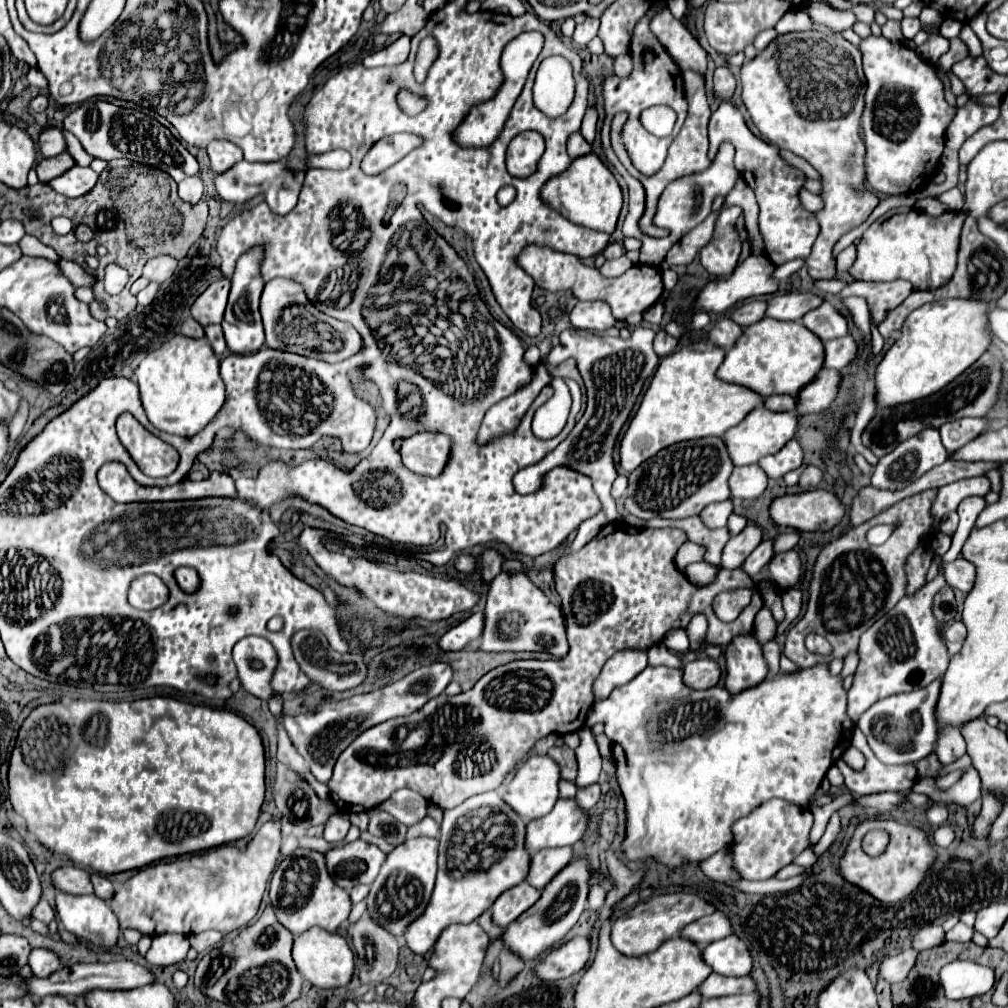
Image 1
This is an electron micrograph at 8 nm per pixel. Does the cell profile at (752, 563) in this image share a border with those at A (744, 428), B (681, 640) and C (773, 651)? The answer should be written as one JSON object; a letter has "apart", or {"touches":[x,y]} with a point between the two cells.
{"A":"apart","B":"apart","C":"apart"}

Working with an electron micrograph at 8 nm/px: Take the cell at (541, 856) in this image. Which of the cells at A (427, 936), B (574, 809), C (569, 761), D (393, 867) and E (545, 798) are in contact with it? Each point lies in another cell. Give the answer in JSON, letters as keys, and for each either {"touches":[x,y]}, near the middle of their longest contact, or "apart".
{"A":{"touches":[529,867]},"B":{"touches":[552,847]},"C":"apart","D":"apart","E":"apart"}

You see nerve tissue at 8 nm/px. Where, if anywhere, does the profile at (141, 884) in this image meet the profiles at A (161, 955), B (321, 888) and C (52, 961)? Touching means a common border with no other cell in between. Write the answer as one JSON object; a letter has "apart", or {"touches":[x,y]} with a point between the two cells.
{"A":{"touches":[170,933]},"B":{"touches":[270,875]},"C":"apart"}

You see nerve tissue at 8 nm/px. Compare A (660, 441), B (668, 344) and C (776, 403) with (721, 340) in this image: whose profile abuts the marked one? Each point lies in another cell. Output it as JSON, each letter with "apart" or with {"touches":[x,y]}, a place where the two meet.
{"A":{"touches":[716,344]},"B":"apart","C":"apart"}

